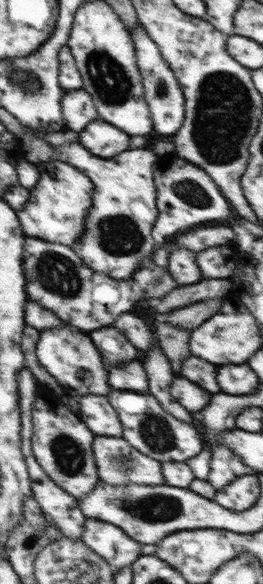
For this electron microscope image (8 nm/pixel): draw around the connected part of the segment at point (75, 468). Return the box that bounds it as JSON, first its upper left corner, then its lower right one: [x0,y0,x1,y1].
[32,387,100,501]

